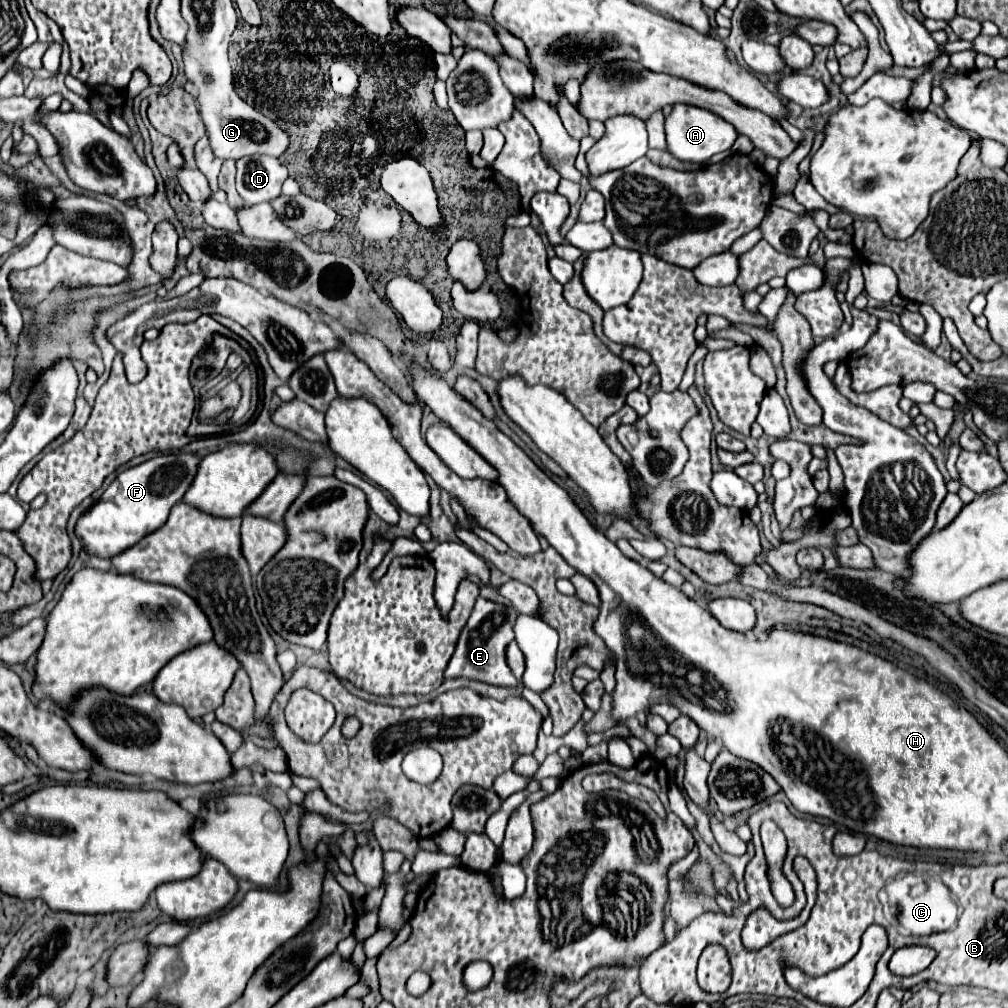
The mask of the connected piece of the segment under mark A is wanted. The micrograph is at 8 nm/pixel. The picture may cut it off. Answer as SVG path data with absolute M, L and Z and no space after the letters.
M687 104L673 106L673 112L665 120L665 134L667 134L667 150L679 160L695 164L701 164L711 156L729 150L739 136L737 130L727 120L719 118L709 110L701 110L697 106L687 106Z

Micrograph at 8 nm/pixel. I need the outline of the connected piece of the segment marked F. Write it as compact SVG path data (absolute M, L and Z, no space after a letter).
M175 452L151 458L121 472L103 492L99 502L95 502L77 522L75 532L83 540L85 550L99 558L113 558L137 544L143 536L161 528L167 522L173 504L185 496L185 490L189 490L199 462L201 456L195 452Z

